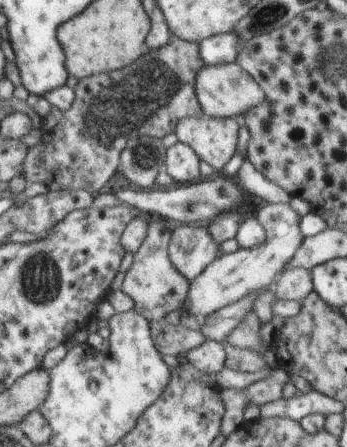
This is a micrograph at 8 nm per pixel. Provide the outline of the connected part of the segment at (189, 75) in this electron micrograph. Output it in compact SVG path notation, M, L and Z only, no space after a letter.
M171 33L170 41L165 46L146 52L145 56L141 57L141 60L136 60L136 62L132 65L122 69L117 69L116 71L82 78L76 85L76 100L72 106L67 110L61 110L60 108L53 107L46 119L44 119L43 123L40 125L41 131L43 132L42 139L40 143L29 147L27 158L25 158L25 164L23 164L23 178L25 178L29 185L34 182L41 182L41 184L48 187L51 186L51 182L56 181L60 188L83 189L91 194L97 193L105 186L115 172L119 170L121 156L123 154L122 150L129 142L131 142L131 140L140 136L150 136L162 139L165 135L171 132L176 132L176 128L179 126L181 119L193 115L201 116L203 114L203 106L201 106L199 97L197 97L197 92L195 91L197 82L195 80L195 74L197 74L197 70L199 70L201 66L203 66L203 61L201 58L201 52L199 51L199 44L183 40L176 34Z

